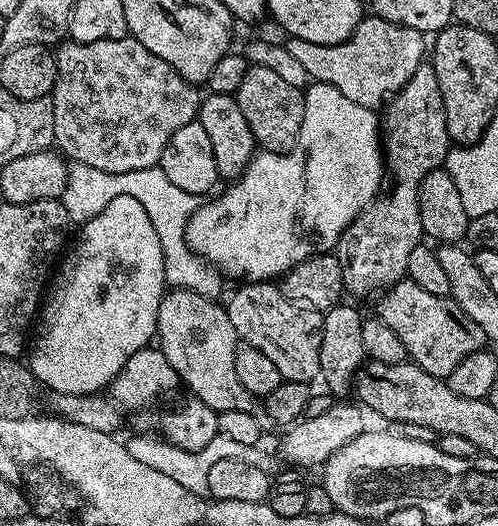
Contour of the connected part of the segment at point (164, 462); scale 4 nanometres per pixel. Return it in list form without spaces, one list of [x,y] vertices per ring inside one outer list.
[[[149,434],[135,435],[133,439],[128,439],[125,442],[127,452],[131,452],[131,456],[135,456],[135,460],[140,460],[142,464],[155,468],[155,472],[164,472],[166,476],[173,477],[178,484],[183,484],[183,488],[199,495],[206,493],[207,472],[211,472],[211,464],[215,464],[218,460],[244,460],[247,464],[255,464],[259,469],[266,472],[273,472],[278,469],[278,451],[274,447],[272,450],[267,444],[268,441],[265,440],[258,442],[255,446],[248,446],[218,434],[217,437],[210,438],[206,446],[201,446],[197,450],[184,450],[175,444],[171,444],[164,437],[156,437],[152,438]]]

